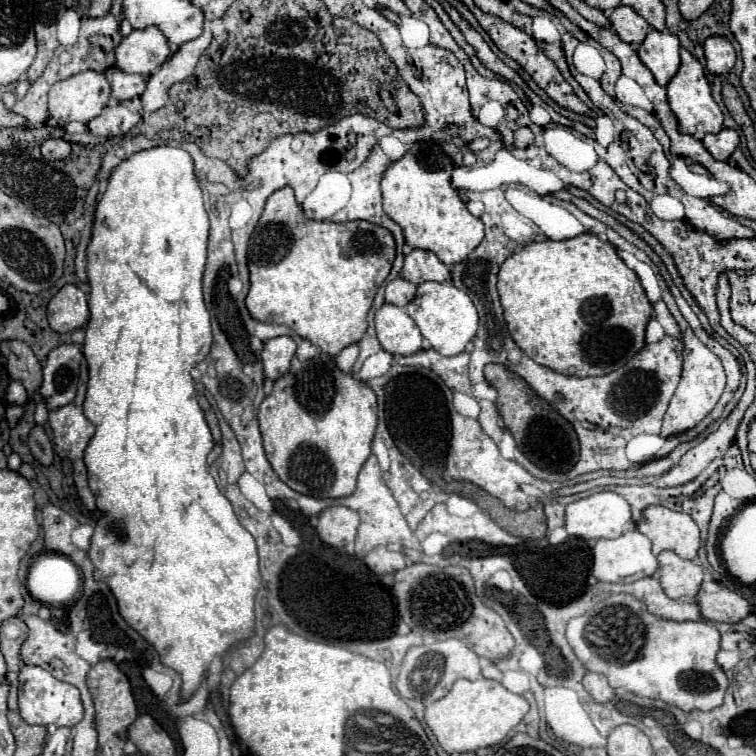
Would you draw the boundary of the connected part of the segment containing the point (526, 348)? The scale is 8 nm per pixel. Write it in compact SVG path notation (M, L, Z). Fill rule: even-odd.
M580 234L576 238L570 238L570 240L562 240L562 242L556 242L556 240L542 240L542 242L532 242L532 244L526 244L520 252L514 252L512 256L508 256L504 260L504 264L500 266L500 272L498 272L498 294L500 294L500 304L504 308L504 320L506 320L506 326L508 326L508 332L512 336L512 340L518 344L518 348L528 356L532 358L536 364L540 366L546 366L550 370L556 370L558 374L564 374L564 376L578 376L578 378L586 378L586 376L604 376L620 366L624 366L628 360L632 360L642 348L644 348L644 330L646 330L646 324L652 316L652 304L648 302L646 294L644 294L644 288L636 276L634 270L630 270L622 258L616 254L616 250L612 248L612 244L608 242L602 242L596 234Z

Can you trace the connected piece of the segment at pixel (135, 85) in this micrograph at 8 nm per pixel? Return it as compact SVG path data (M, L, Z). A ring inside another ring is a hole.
M120 70L114 72L112 76L112 98L116 100L132 100L136 96L140 96L146 88L146 80L140 74L124 74Z

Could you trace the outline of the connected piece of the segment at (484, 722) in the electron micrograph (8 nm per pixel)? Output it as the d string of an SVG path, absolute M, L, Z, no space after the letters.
M478 678L474 682L470 680L458 680L452 690L426 706L424 720L432 734L436 736L438 744L448 752L474 752L478 748L488 748L498 742L502 742L512 728L520 724L520 720L528 712L526 698L508 692L500 682Z

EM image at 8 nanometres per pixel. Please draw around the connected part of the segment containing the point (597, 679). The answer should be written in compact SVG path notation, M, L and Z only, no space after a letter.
M588 672L588 674L582 678L582 682L584 682L586 692L588 692L596 702L608 702L608 700L614 698L614 688L608 684L606 676Z

